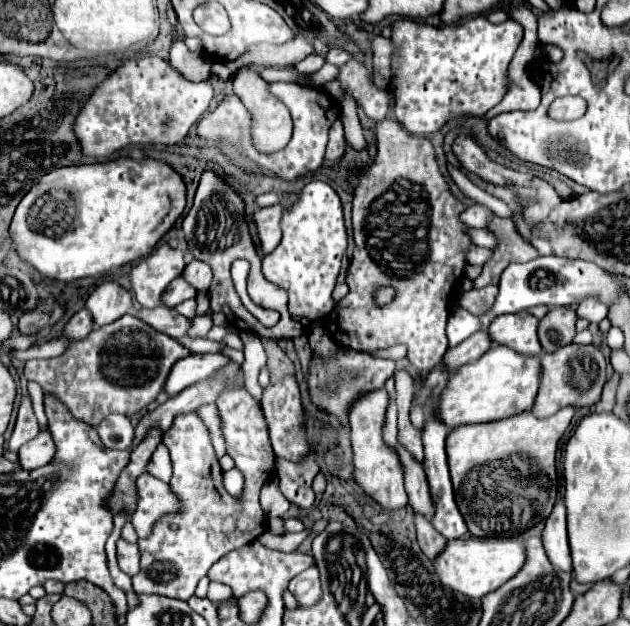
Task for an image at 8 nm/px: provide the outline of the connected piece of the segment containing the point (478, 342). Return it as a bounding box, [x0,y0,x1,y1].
[442,331,492,373]

